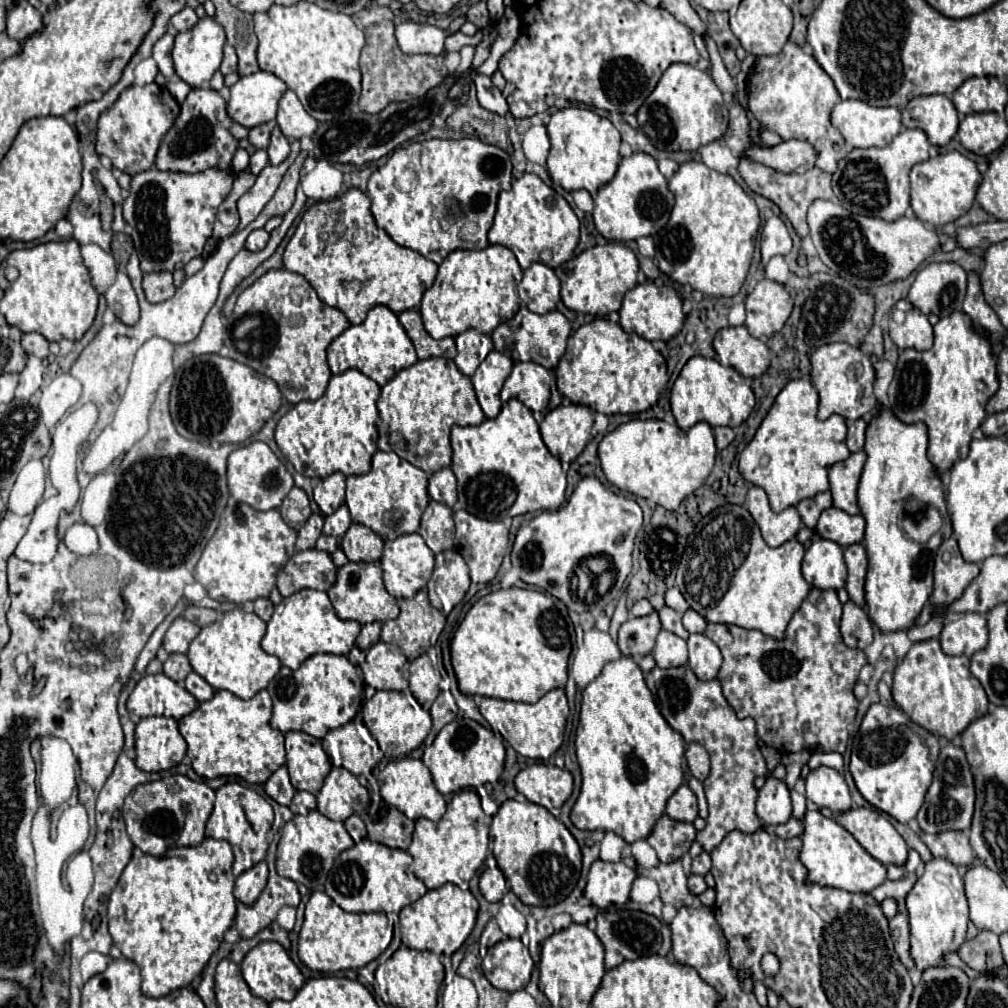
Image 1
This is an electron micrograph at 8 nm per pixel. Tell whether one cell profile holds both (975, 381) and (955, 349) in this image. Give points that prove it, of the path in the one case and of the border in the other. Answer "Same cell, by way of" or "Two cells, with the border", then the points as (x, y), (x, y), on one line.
Same cell, by way of (968, 380)

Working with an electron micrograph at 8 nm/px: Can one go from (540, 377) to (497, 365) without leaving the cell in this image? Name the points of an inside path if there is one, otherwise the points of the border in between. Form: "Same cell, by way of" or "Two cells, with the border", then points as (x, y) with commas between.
Two cells, with the border (502, 404), (500, 399), (500, 392), (502, 386), (504, 385), (504, 382), (507, 380), (507, 377), (511, 374), (511, 369), (513, 368), (514, 362)

